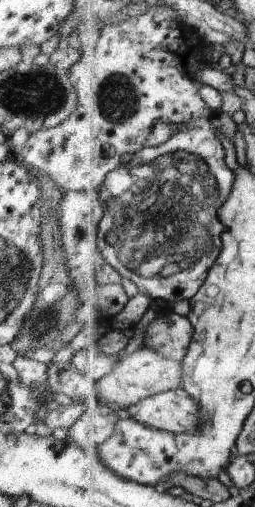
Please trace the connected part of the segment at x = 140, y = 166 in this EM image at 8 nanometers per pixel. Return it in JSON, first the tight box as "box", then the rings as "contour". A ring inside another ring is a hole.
{"box":[98,117,237,303],"contour":[[[202,117],[182,124],[165,143],[136,153],[134,159],[130,159],[130,169],[120,167],[112,171],[101,186],[101,203],[105,209],[98,233],[101,253],[122,277],[130,279],[138,287],[139,293],[148,295],[152,300],[168,303],[192,301],[205,286],[211,269],[222,255],[222,235],[226,234],[226,230],[218,211],[228,201],[237,176],[230,171],[224,145],[209,120],[209,117]],[[124,183],[136,199],[122,199],[122,189],[126,187]]]}

